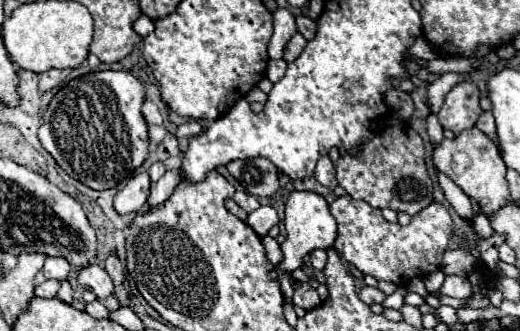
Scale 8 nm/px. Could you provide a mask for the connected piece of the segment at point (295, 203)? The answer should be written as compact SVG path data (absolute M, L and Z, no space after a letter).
M293 192L289 196L287 208L285 208L285 230L287 230L287 238L281 244L281 252L283 252L283 260L275 266L275 272L293 272L297 268L301 268L303 258L313 252L315 248L329 248L333 246L335 238L337 238L337 222L329 212L329 204L325 202L323 196L315 194L315 192Z

